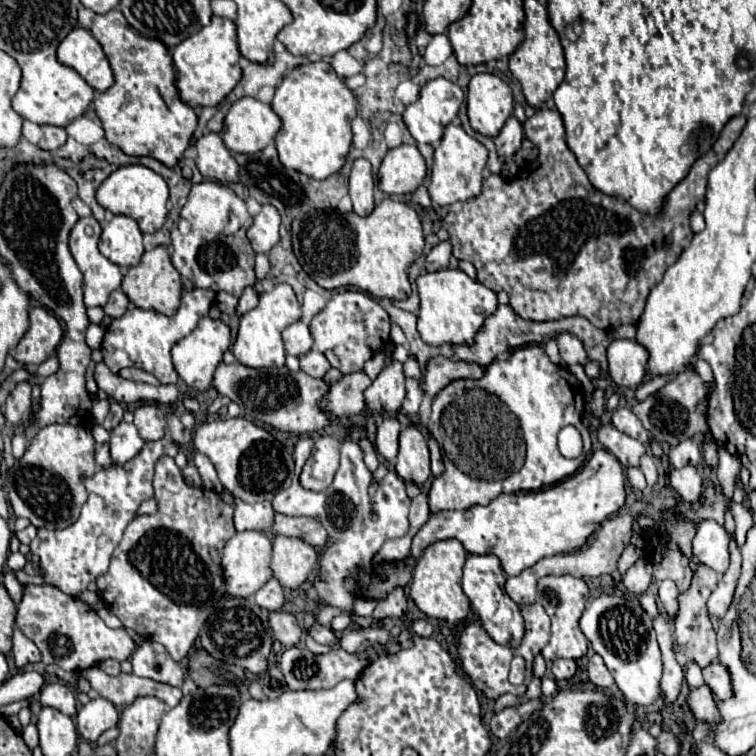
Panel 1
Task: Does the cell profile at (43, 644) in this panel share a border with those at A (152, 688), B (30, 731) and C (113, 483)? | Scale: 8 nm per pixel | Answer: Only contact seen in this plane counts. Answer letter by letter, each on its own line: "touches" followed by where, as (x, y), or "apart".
A: touches (89, 668)
B: apart
C: touches (61, 590)

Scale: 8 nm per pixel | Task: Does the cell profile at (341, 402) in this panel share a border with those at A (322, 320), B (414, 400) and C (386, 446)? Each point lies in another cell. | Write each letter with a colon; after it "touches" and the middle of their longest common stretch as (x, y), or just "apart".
A: touches (353, 372)
B: apart
C: apart

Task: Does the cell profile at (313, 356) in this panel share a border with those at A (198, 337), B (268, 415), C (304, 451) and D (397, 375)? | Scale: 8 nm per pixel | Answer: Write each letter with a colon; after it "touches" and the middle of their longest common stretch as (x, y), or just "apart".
A: apart
B: touches (309, 374)
C: apart
D: apart

